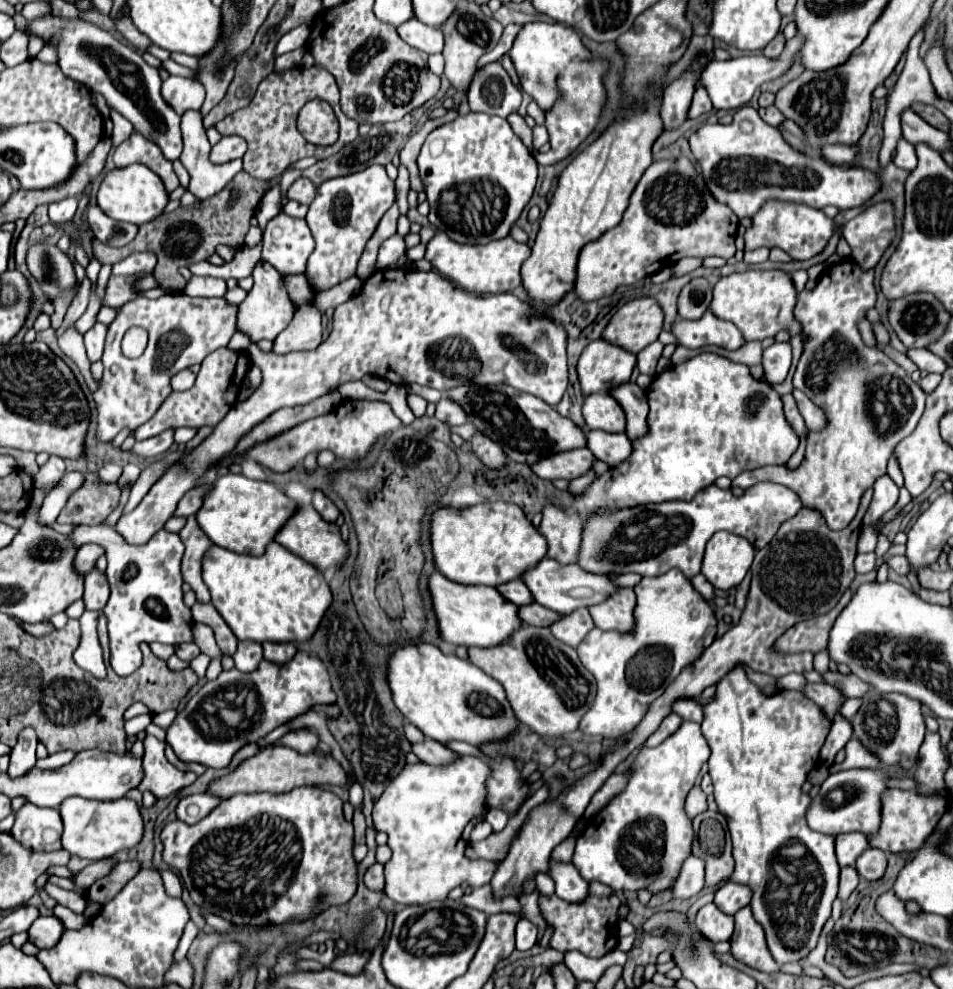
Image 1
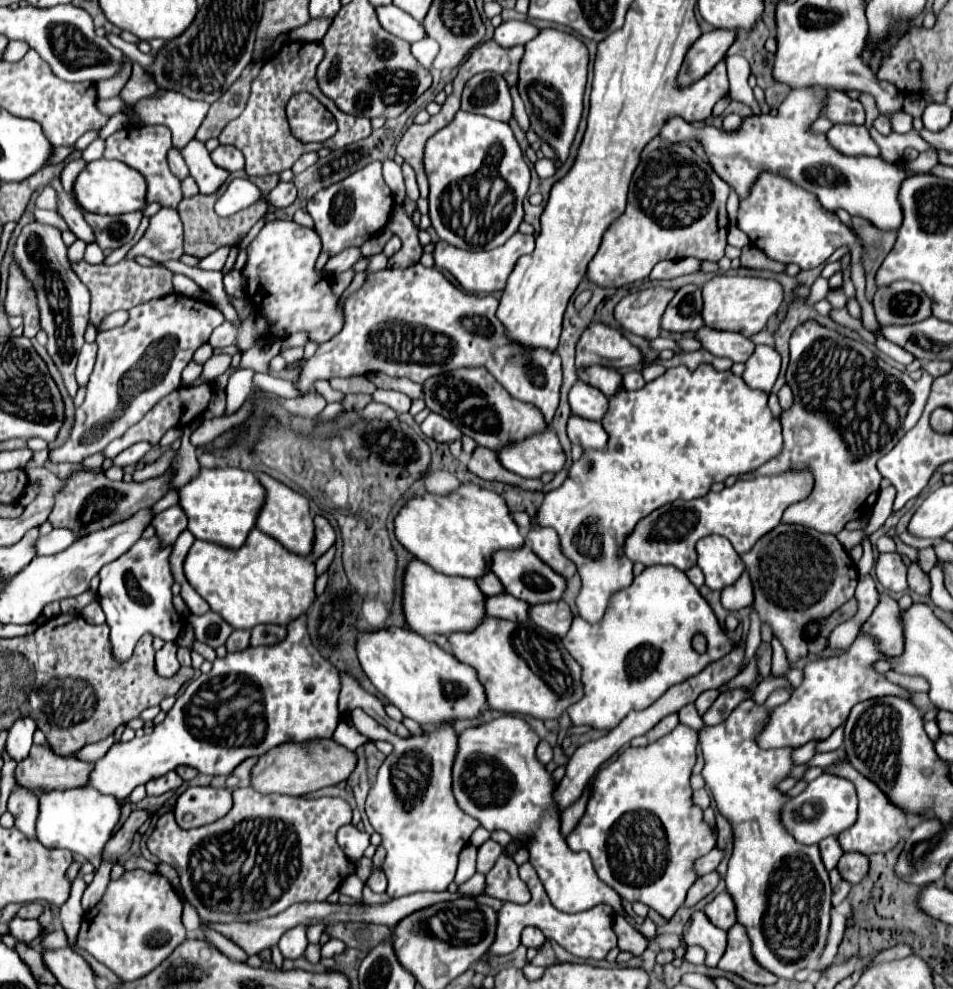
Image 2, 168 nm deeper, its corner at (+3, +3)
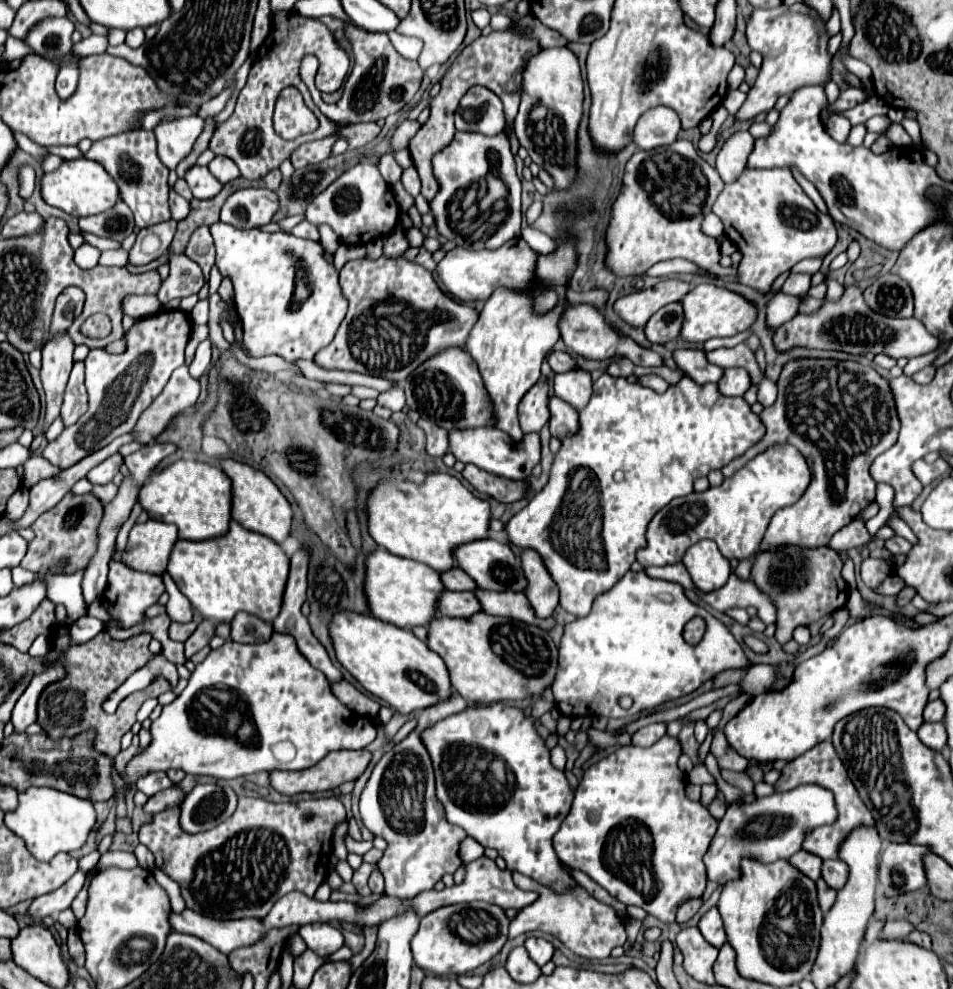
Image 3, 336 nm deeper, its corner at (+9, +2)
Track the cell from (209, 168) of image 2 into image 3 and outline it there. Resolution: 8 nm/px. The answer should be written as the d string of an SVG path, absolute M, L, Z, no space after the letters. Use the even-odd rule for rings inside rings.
M192 167L186 173L186 183L196 199L212 199L222 191L222 183L208 171L208 167Z

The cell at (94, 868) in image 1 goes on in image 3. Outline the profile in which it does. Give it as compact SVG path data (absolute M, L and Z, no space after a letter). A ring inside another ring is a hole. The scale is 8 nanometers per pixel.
M172 785L170 789L164 789L150 797L144 805L144 811L156 813L156 811L162 811L168 807L178 807L178 801L182 801L182 797L186 797L186 793L178 785Z

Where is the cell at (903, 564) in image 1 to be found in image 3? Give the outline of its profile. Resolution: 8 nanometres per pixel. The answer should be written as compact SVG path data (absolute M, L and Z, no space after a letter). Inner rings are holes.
M868 557L868 559L862 561L860 577L862 577L862 581L868 587L872 587L872 589L878 587L888 575L890 575L890 569L888 569L888 565L886 565L884 559L872 559L872 557Z

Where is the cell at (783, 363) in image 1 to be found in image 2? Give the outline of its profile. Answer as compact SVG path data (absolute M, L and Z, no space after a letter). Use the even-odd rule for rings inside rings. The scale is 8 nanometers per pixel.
M760 344L760 346L756 346L754 354L748 358L742 378L750 388L770 392L778 378L780 362L782 362L782 358L776 348Z

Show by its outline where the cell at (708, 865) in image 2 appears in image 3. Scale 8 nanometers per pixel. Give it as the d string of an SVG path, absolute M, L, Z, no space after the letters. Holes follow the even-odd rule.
M800 785L786 793L774 793L760 797L752 803L730 805L726 815L718 823L718 831L704 855L708 867L708 879L724 885L740 877L740 861L744 857L770 863L778 859L788 859L800 851L804 841L804 831L820 825L834 823L838 811L834 807L834 795L820 785Z

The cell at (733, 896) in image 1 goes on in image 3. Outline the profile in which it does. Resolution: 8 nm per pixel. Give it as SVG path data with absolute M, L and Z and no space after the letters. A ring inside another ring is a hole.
M712 907L708 913L704 913L704 917L698 923L698 929L704 935L704 939L710 945L714 945L716 949L720 949L726 943L726 933L724 933L722 919L720 919L720 913L716 907Z

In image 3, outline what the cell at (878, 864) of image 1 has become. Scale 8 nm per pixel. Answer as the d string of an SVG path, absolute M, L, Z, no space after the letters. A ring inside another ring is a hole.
M828 859L822 863L822 879L826 881L826 885L838 891L848 879L848 867L840 859Z

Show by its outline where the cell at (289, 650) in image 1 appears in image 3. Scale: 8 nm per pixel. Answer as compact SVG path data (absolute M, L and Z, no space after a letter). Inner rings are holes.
M236 613L230 623L230 639L238 643L262 643L272 637L272 625L250 613Z

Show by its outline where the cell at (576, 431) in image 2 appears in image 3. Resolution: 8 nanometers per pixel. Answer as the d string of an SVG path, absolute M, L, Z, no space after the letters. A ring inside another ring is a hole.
M550 397L548 411L550 411L550 433L554 437L562 439L578 431L578 411L570 407L566 401L558 397Z

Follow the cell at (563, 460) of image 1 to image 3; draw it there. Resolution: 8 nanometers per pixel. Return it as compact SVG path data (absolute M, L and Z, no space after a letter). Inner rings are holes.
M458 429L458 431L448 431L448 443L450 443L450 453L462 461L464 465L472 463L488 473L502 475L506 479L526 479L534 465L540 463L540 439L538 433L524 435L522 443L510 441L510 437L500 431L500 429Z

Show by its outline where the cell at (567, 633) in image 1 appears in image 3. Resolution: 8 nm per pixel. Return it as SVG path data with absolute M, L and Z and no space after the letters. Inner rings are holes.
M474 589L474 593L476 593L484 613L518 619L524 623L540 625L544 629L550 629L554 625L554 619L534 617L534 611L524 593L494 593L494 591L486 591L486 589Z

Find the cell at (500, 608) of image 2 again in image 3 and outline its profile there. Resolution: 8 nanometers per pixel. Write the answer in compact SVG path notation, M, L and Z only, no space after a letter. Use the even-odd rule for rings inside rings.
M446 591L446 593L442 593L442 597L438 597L438 613L440 615L470 617L470 615L480 613L480 611L482 609L478 605L478 599L470 591L462 591L462 593Z

